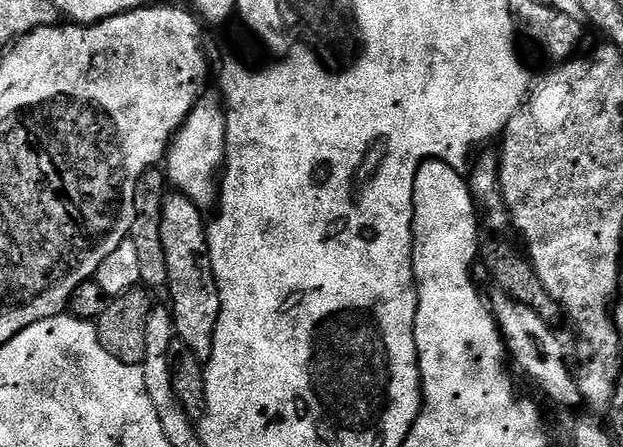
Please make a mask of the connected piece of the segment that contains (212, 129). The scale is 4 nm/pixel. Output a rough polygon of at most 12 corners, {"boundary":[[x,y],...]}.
{"boundary":[[200,97],[171,139],[166,181],[214,207],[227,159],[222,101]]}

